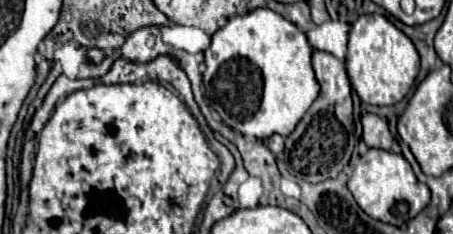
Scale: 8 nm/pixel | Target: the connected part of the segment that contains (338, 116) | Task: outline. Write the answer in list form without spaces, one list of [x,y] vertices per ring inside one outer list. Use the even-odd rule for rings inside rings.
[[[313,51],[311,57],[317,81],[321,85],[319,97],[313,101],[305,117],[299,121],[297,129],[285,139],[285,163],[291,175],[307,181],[321,183],[333,179],[349,163],[351,147],[349,133],[353,131],[353,103],[351,103],[351,83],[345,71],[345,63],[331,53]]]

